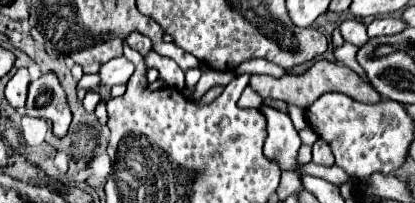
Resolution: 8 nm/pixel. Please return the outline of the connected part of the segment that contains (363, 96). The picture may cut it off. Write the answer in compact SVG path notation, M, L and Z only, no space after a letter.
M316 62L312 68L308 68L304 74L284 74L282 78L270 78L270 76L250 76L248 86L252 90L256 90L262 98L276 98L276 100L284 100L288 104L300 106L300 108L308 108L318 96L326 94L326 92L340 92L346 94L358 102L366 102L366 104L374 104L380 102L382 96L370 86L366 84L362 78L358 78L348 66L340 64L340 62Z

